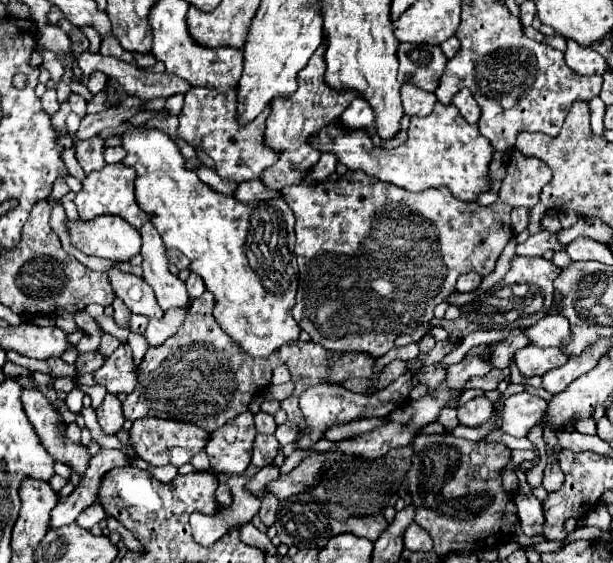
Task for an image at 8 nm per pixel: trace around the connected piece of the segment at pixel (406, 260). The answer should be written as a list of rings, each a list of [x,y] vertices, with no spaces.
[[[513,150],[507,163],[498,199],[489,206],[457,200],[447,188],[427,188],[415,194],[365,172],[347,172],[337,180],[317,186],[285,186],[281,194],[297,218],[294,252],[299,264],[299,292],[293,318],[309,332],[313,342],[333,352],[361,350],[377,358],[391,348],[419,342],[429,332],[433,308],[455,290],[461,274],[477,272],[479,276],[487,276],[495,270],[495,262],[513,234],[511,210],[517,206],[533,208],[539,202],[543,186],[551,180],[551,170],[545,162],[525,156],[519,150]]]

